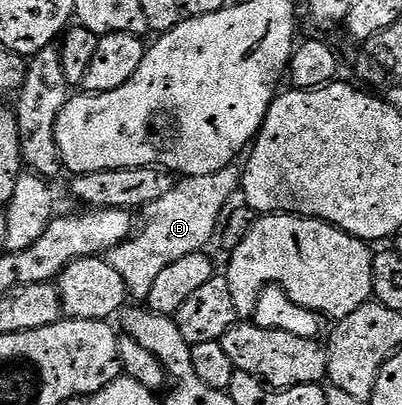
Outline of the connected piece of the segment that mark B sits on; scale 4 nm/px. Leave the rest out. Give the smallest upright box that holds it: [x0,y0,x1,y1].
[106,164,242,299]

